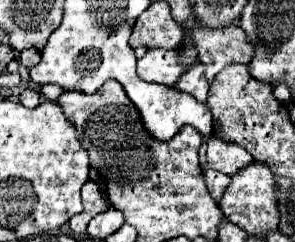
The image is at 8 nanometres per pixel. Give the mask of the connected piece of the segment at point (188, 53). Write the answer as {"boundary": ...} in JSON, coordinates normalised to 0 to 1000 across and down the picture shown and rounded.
{"boundary":[[[624,149],[617,190],[597,207],[515,198],[468,248],[468,314],[495,339],[529,339],[556,355],[590,355],[603,314],[631,298],[664,256],[664,215],[637,198],[637,149]]]}

